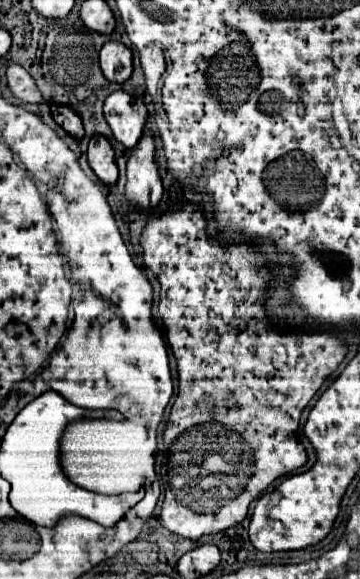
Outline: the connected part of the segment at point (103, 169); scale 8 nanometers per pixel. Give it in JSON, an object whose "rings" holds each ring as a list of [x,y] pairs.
{"rings":[[[94,136],[88,144],[88,164],[94,174],[106,184],[114,186],[118,180],[118,168],[114,162],[114,150],[110,142],[102,136]]]}

